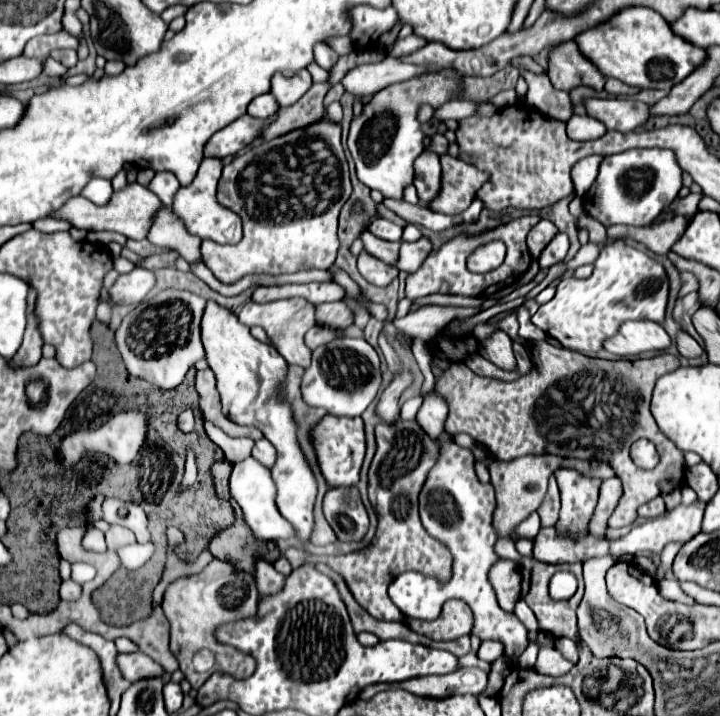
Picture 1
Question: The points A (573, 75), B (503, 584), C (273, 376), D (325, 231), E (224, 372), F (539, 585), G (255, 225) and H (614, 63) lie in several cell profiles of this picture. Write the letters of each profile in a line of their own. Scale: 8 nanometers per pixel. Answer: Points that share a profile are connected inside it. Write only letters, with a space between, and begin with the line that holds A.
A
B
C E
D G
F
H

